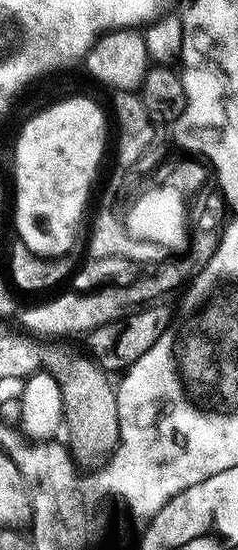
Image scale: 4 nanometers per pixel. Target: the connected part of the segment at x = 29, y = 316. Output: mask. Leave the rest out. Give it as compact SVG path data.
M175 255L164 260L163 269L157 270L152 277L143 275L122 287L111 283L94 291L68 291L69 293L63 293L60 297L45 302L44 305L35 305L32 309L20 308L17 320L19 319L20 323L28 329L24 330L35 339L75 337L78 333L88 335L102 325L120 320L128 311L138 310L144 303L154 302L156 300L154 297L159 297L162 293L169 292L170 289L178 290L180 286L191 280L191 269L195 269L199 261L203 263L203 257L188 257L187 255L187 261L182 261L179 255Z

